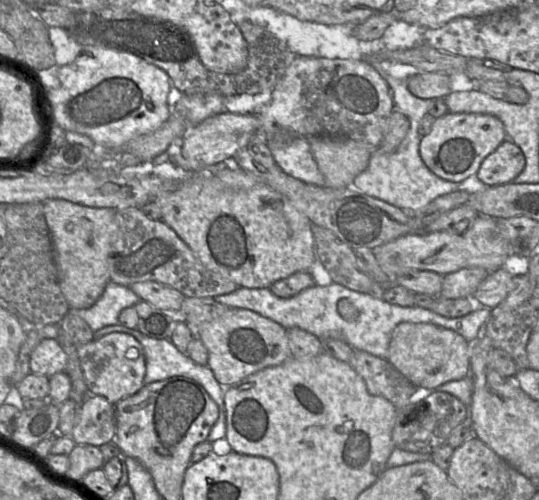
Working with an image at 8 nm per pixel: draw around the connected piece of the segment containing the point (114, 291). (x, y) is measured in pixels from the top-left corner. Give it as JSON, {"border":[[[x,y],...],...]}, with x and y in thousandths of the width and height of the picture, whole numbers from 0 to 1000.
{"border":[[[202,562],[184,598],[165,616],[135,618],[161,644],[173,664],[204,650],[221,648],[223,624],[262,602],[239,574]]]}

